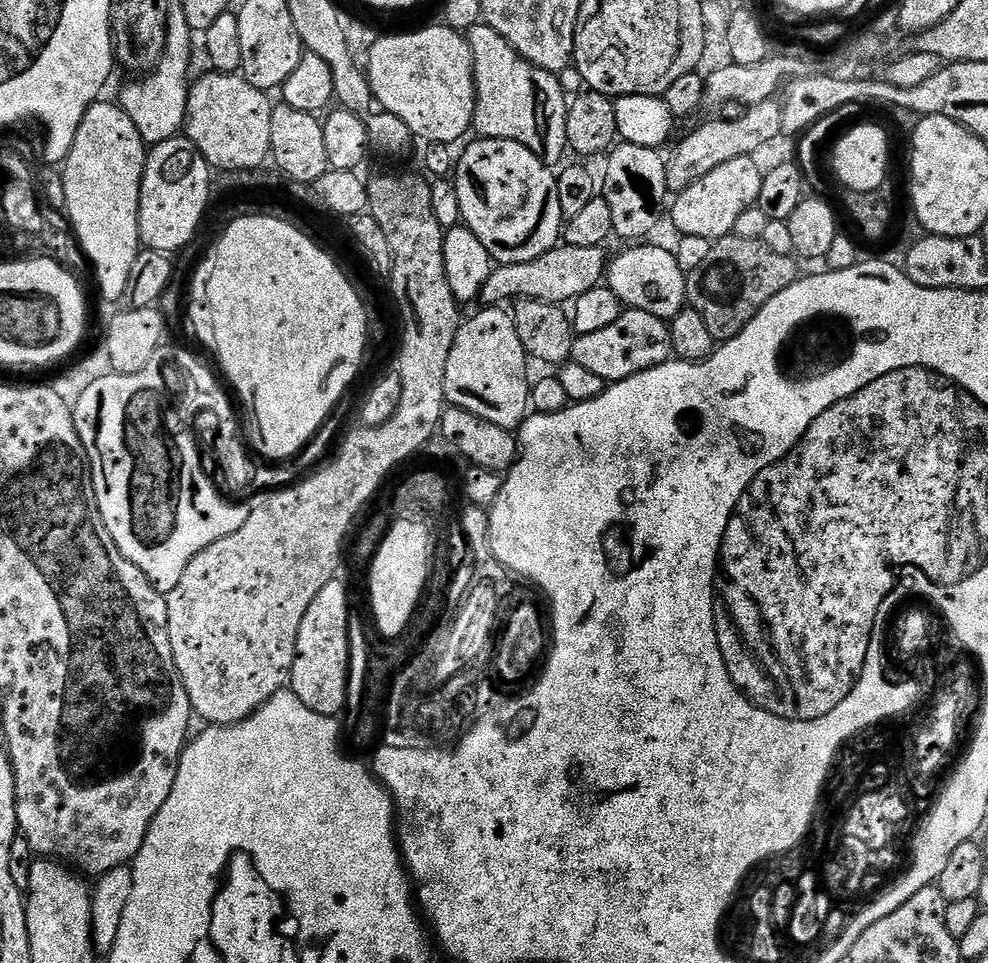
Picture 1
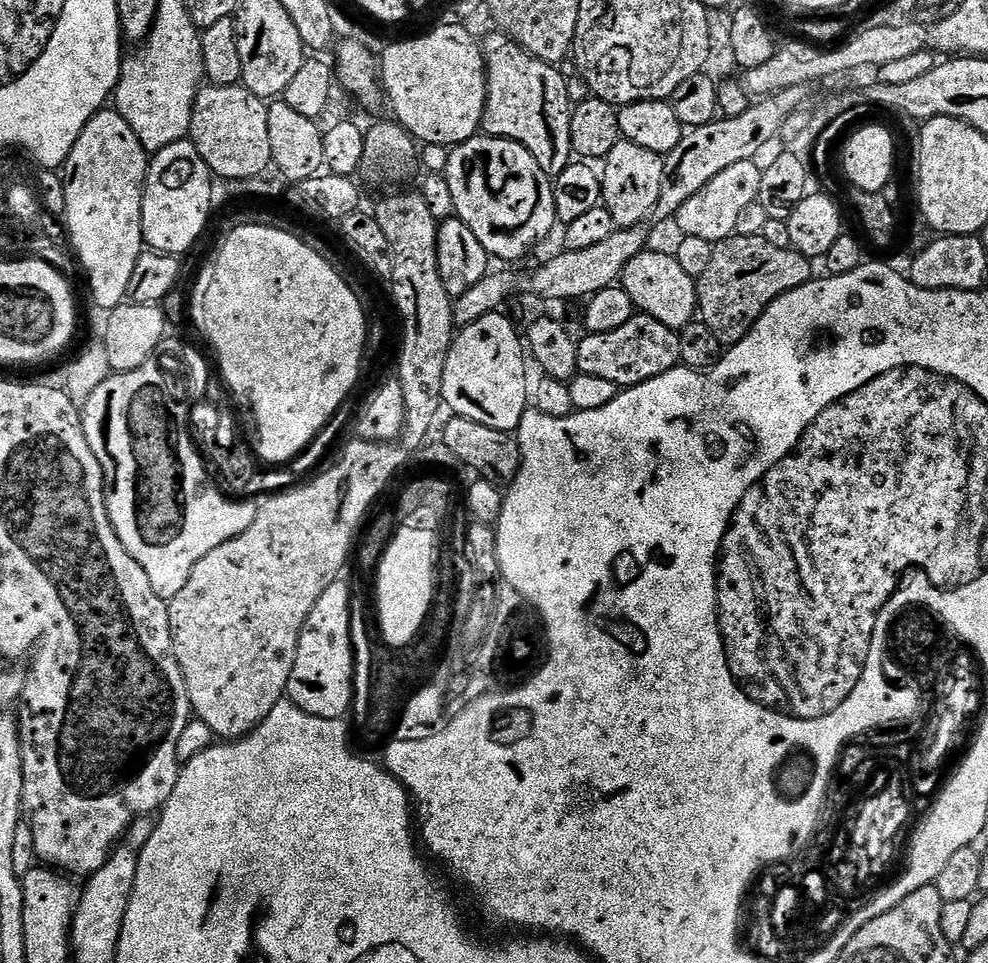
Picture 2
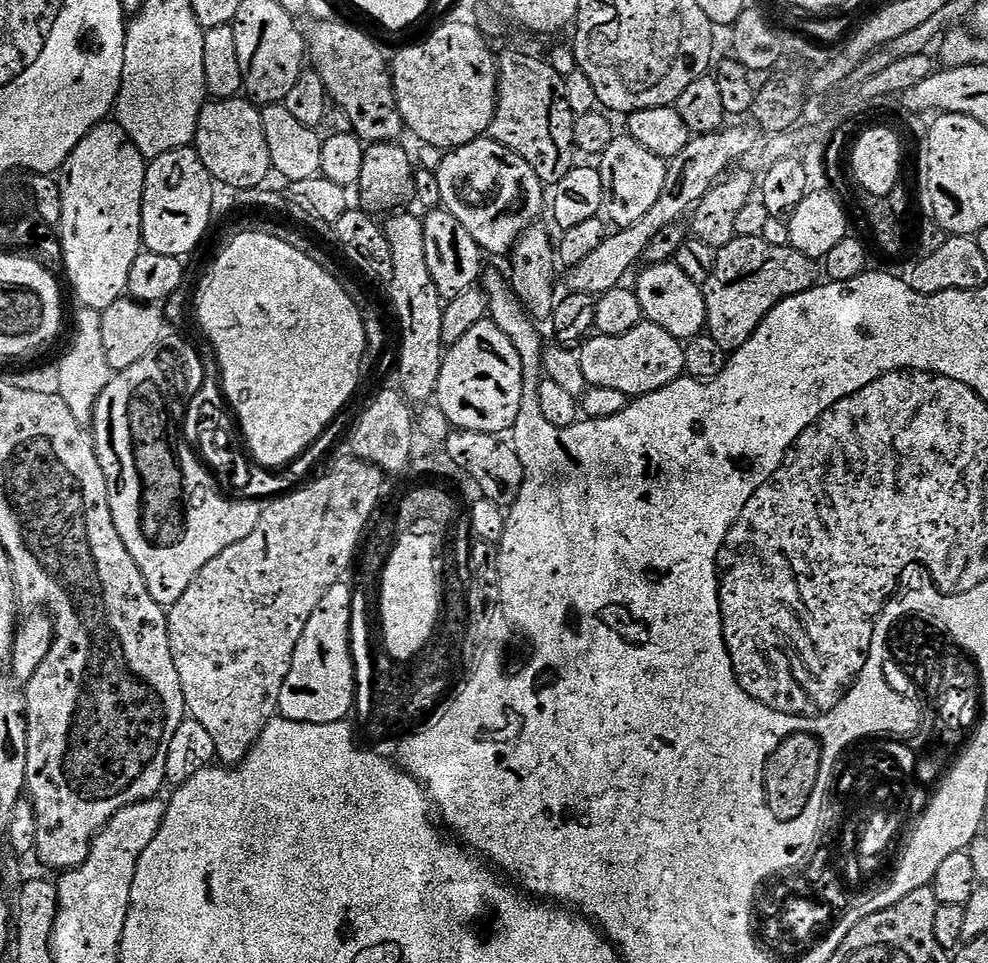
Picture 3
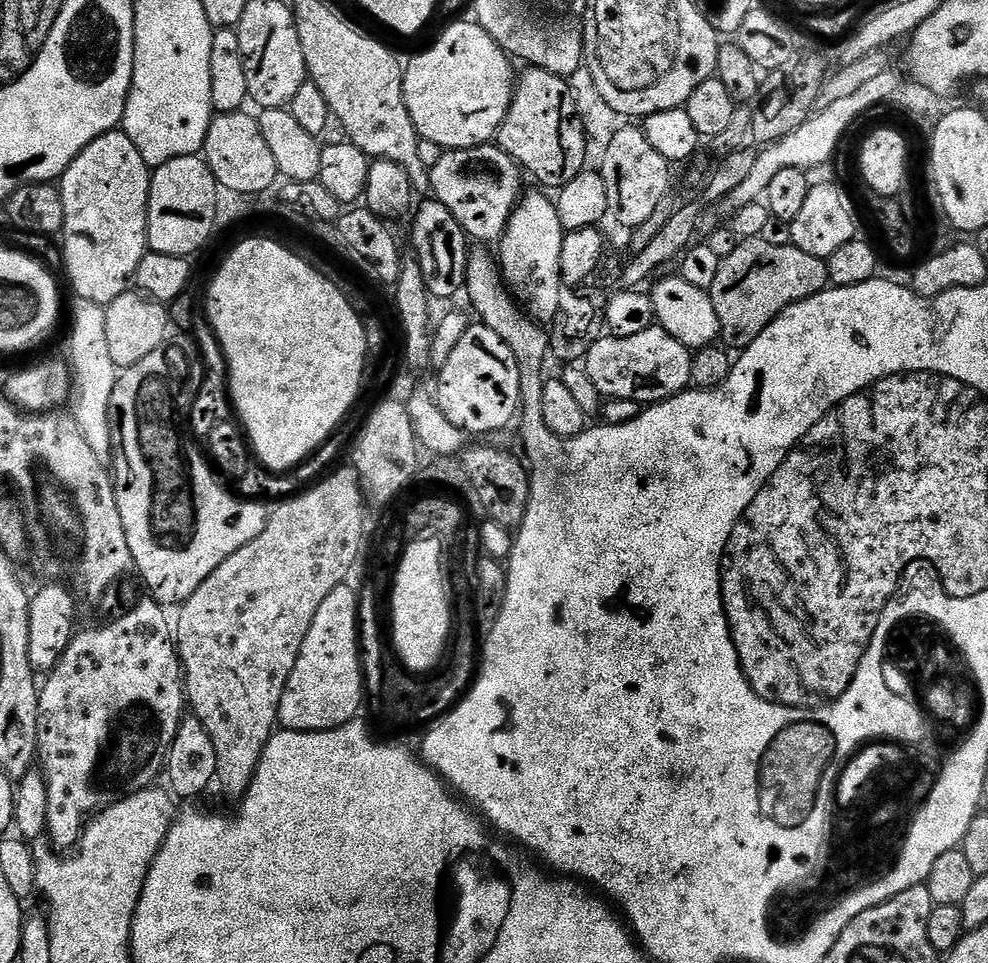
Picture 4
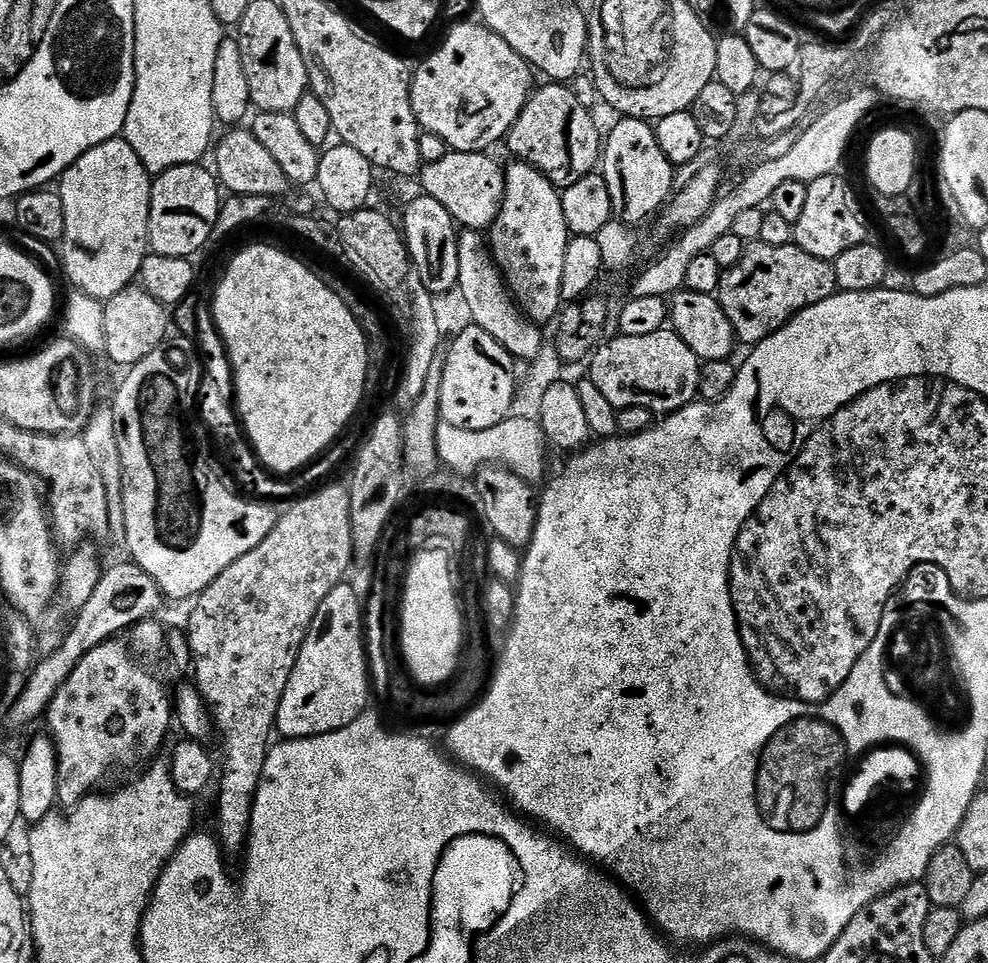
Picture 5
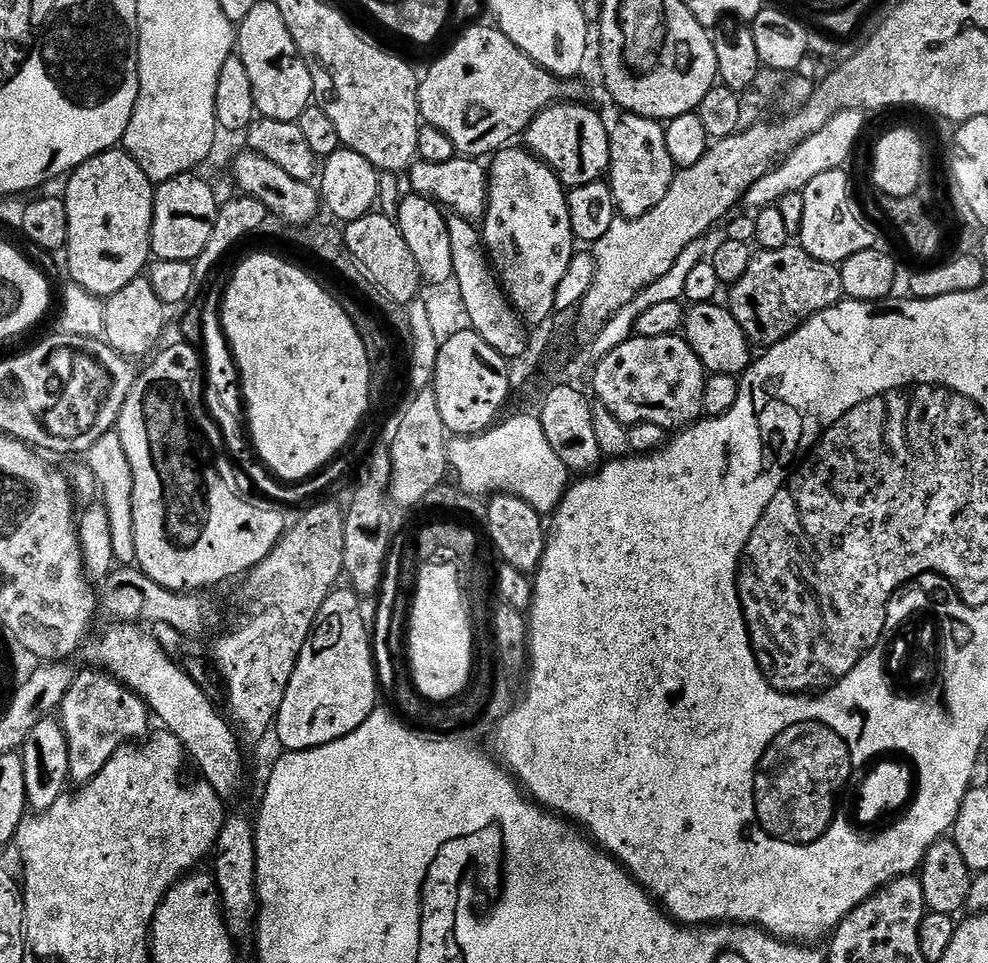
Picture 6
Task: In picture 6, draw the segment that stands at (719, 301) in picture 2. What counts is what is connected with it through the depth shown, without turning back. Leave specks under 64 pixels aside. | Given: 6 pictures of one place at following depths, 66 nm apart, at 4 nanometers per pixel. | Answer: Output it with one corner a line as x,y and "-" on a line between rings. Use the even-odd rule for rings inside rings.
799,246
769,252
757,251
750,266
746,266
746,274
742,274
742,278
731,285
729,292
732,293
726,299
728,311
734,314
749,341
753,345
764,344
760,346
782,342
814,314
845,299
839,267
814,258

